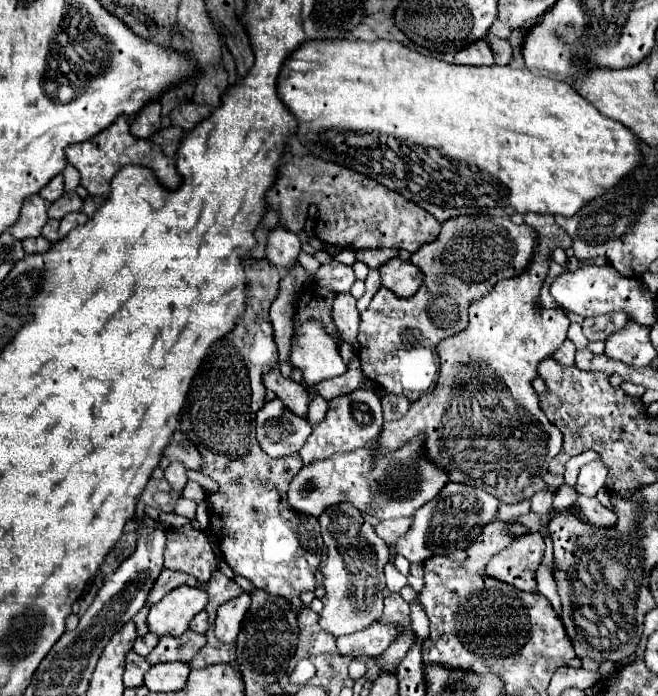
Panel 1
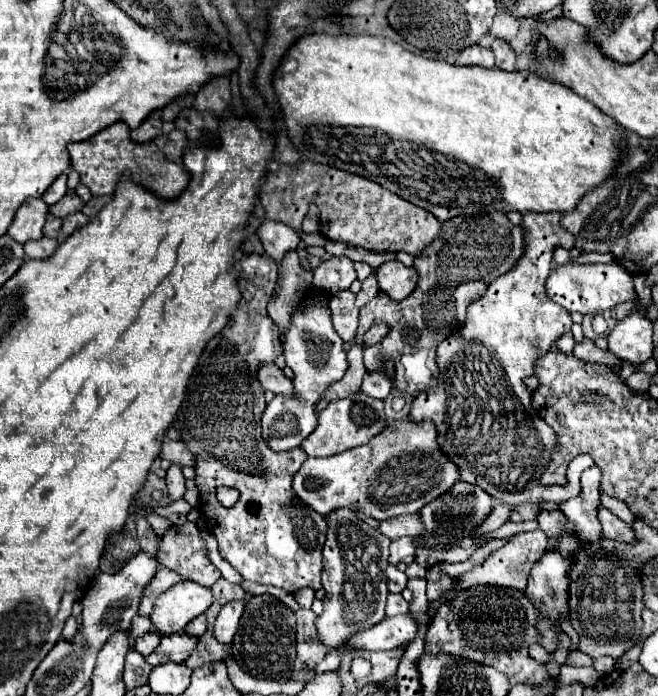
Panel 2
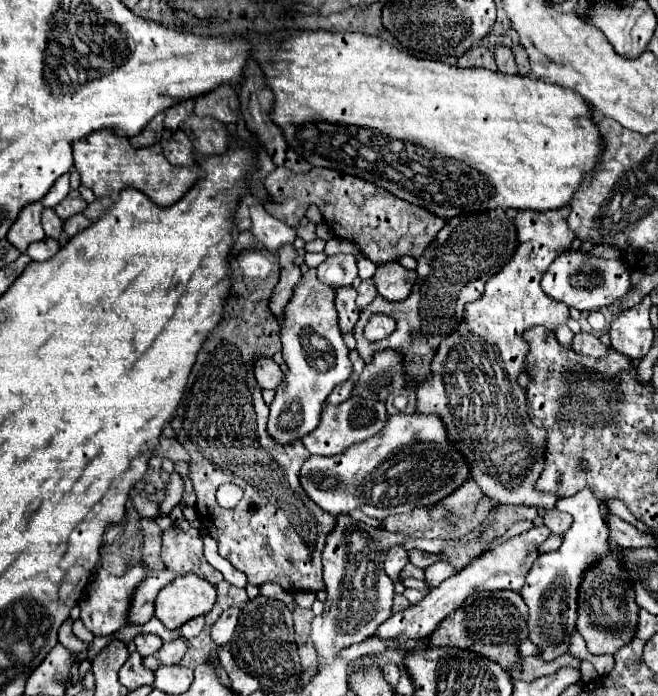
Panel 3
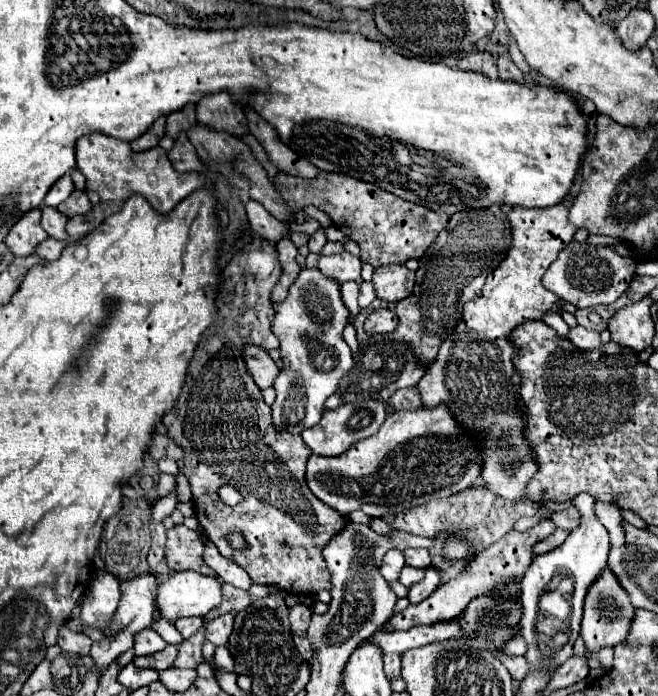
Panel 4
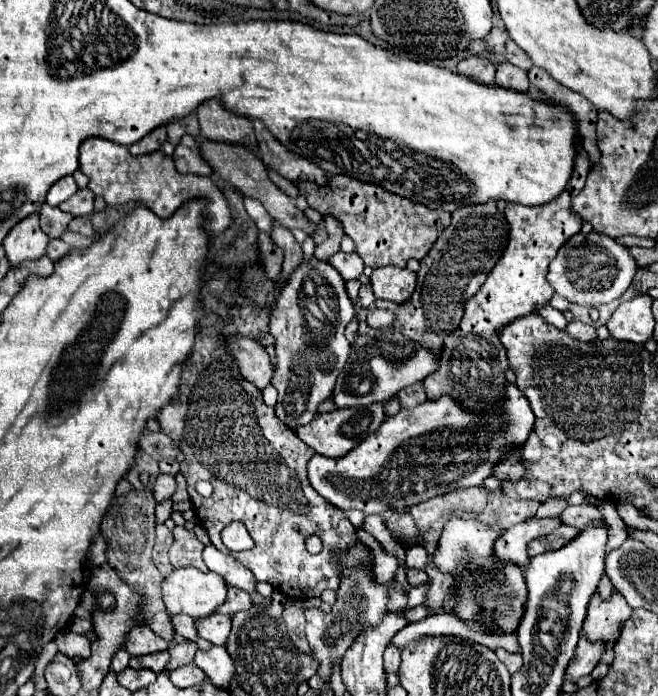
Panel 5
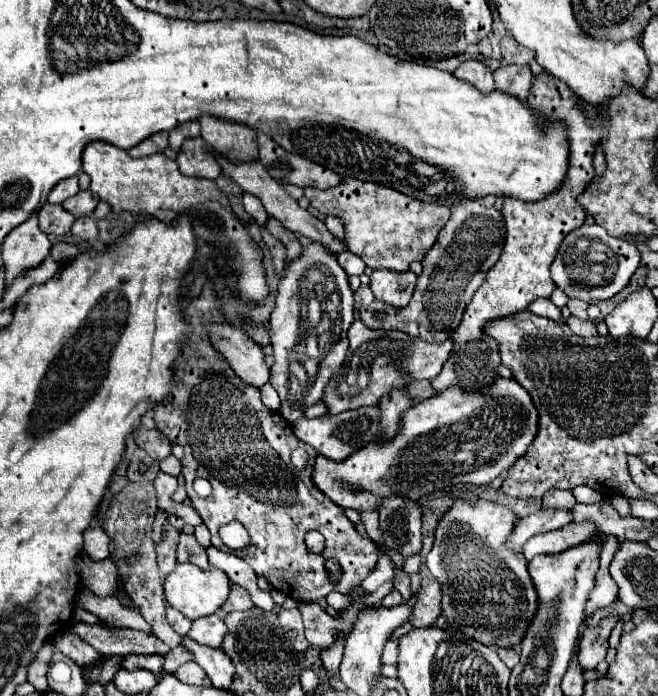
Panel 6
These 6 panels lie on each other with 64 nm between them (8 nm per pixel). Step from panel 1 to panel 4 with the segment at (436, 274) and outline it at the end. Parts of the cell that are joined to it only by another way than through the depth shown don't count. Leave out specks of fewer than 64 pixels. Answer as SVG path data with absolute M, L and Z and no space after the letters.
M500 206L454 214L448 226L426 250L424 258L420 258L420 268L416 270L416 286L412 296L400 302L386 302L376 298L368 308L360 310L360 314L354 320L360 350L364 350L370 340L362 328L364 320L372 310L388 308L400 320L398 328L390 334L390 340L410 344L414 352L438 352L444 338L448 338L456 330L462 316L462 306L468 300L474 300L478 298L478 294L482 294L486 276L500 266L510 246L512 246L512 226L506 214L500 210Z

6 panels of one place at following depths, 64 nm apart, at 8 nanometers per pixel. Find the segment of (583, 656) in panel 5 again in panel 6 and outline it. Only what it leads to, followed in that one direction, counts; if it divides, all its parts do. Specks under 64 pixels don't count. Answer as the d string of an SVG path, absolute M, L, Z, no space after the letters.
M606 618L602 622L602 626L598 626L594 630L586 630L582 634L580 644L578 644L578 654L576 654L576 660L582 670L594 670L598 666L598 662L604 660L606 650L608 650L608 636L610 636L616 620L618 618Z

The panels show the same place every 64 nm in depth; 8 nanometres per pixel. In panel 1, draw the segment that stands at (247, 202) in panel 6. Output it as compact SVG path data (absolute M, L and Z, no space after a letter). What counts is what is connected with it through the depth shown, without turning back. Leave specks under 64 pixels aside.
M278 226L270 238L268 238L268 246L266 246L266 258L278 266L280 270L290 270L294 268L294 264L298 262L298 254L302 252L302 244L298 234L290 232L284 226Z

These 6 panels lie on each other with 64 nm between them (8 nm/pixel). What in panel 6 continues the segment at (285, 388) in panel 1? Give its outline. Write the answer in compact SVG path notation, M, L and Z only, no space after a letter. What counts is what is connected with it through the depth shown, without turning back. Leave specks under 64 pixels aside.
M210 326L210 342L246 384L262 388L268 382L270 368L266 364L262 346L258 346L238 326Z

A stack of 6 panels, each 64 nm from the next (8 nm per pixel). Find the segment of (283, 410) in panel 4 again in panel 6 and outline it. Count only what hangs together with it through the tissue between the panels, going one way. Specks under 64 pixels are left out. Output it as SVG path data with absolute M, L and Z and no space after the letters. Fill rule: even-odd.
M314 242L310 244L298 260L294 260L290 266L284 268L284 278L280 280L278 286L278 296L276 296L276 308L270 316L270 338L272 338L272 348L274 348L274 366L270 372L270 384L276 388L280 396L280 410L278 414L294 424L298 418L304 418L304 410L314 406L326 388L326 382L334 376L338 366L342 366L348 350L348 336L346 330L354 322L354 296L348 286L348 276L336 262L336 254L326 252L322 244ZM306 348L320 348L320 358L308 356Z

